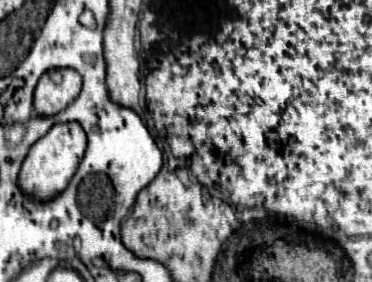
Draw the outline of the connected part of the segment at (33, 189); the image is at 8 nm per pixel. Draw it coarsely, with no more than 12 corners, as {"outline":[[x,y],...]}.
{"outline":[[77,122],[55,124],[19,172],[31,200],[67,188],[87,146]]}

